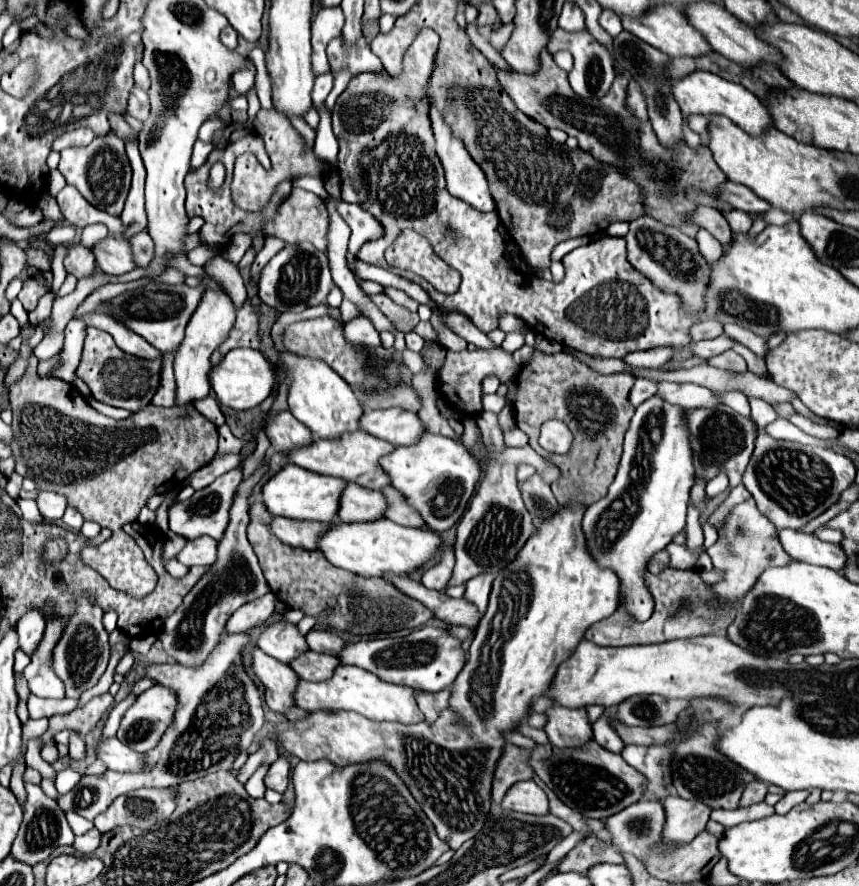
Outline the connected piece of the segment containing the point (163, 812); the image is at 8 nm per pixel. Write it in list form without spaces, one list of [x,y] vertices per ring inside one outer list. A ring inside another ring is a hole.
[[[136,789],[132,793],[120,795],[100,817],[94,819],[94,827],[100,833],[112,831],[116,827],[132,825],[138,829],[150,829],[156,823],[168,819],[174,813],[172,791],[148,791]]]

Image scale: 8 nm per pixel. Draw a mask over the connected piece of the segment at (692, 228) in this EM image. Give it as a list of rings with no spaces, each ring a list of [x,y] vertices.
[[[546,49],[540,53],[540,67],[536,73],[526,75],[526,73],[518,73],[514,69],[508,71],[508,69],[496,67],[496,75],[498,75],[502,89],[510,95],[514,105],[524,115],[532,117],[534,121],[542,123],[544,127],[556,127],[556,129],[566,131],[568,135],[574,135],[578,139],[582,151],[588,151],[598,161],[612,163],[612,165],[620,167],[624,173],[628,173],[632,179],[636,179],[640,183],[640,187],[644,189],[646,213],[650,217],[654,217],[662,223],[674,225],[674,227],[682,229],[684,233],[688,233],[690,237],[696,235],[698,225],[684,221],[684,215],[696,209],[696,203],[690,203],[686,199],[684,189],[690,185],[696,185],[698,189],[714,195],[714,189],[726,181],[726,175],[714,163],[712,153],[708,151],[706,145],[702,145],[698,151],[684,145],[678,151],[678,155],[664,149],[658,143],[658,139],[652,131],[652,125],[640,123],[632,113],[628,113],[624,109],[626,87],[628,87],[626,77],[618,77],[616,83],[612,85],[610,93],[604,95],[600,101],[598,99],[582,99],[572,91],[572,87],[568,85],[566,71],[562,71],[554,63],[552,55]]]

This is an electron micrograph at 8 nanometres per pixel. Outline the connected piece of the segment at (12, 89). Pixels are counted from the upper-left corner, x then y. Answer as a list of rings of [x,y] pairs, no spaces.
[[[33,61],[21,62],[10,75],[2,77],[2,89],[14,97],[22,97],[28,91],[28,87],[32,85],[33,70]]]

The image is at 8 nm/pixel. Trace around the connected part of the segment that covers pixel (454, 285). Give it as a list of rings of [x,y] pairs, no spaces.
[[[404,229],[386,249],[390,267],[406,269],[426,279],[440,293],[454,293],[460,285],[460,275],[444,263],[430,247],[430,243],[412,229]]]

